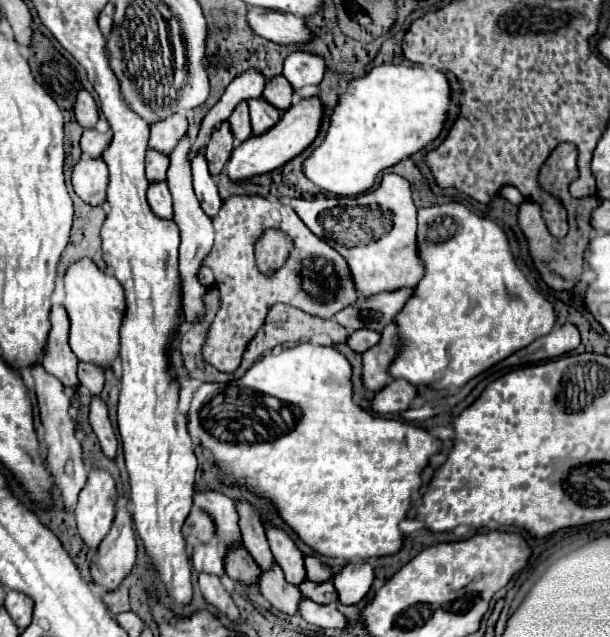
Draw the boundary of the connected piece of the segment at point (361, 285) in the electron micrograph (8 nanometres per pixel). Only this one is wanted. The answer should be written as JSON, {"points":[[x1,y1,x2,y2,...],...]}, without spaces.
{"points":[[385,173,377,187,365,191,359,197,333,197,333,209,327,211,327,223,325,229,333,231,333,249,345,257,349,265,349,273,353,277,353,285,359,295,369,297,385,291,397,291,403,287,415,287,423,273,423,263,417,257,417,243,415,243,415,205,411,199,411,187,409,183,393,173]]}

